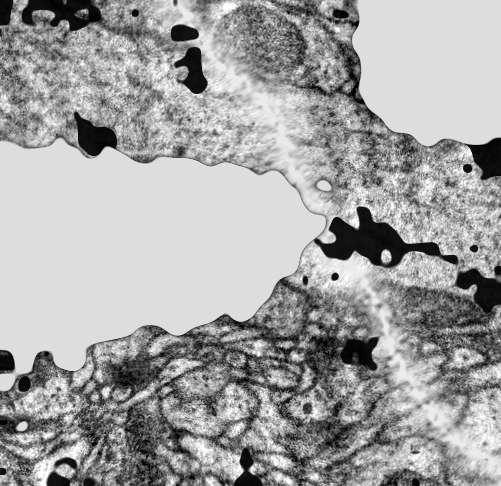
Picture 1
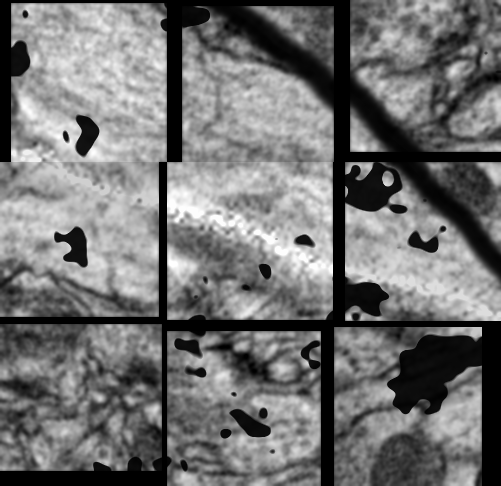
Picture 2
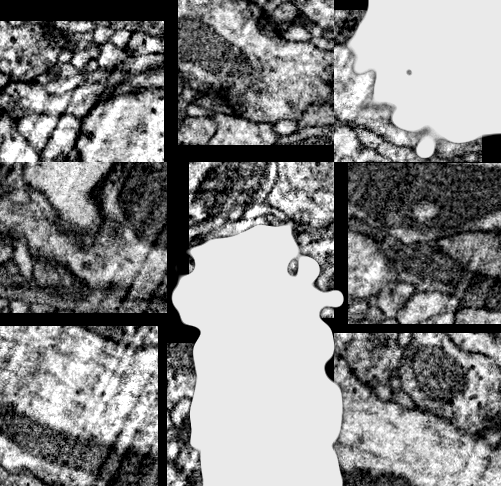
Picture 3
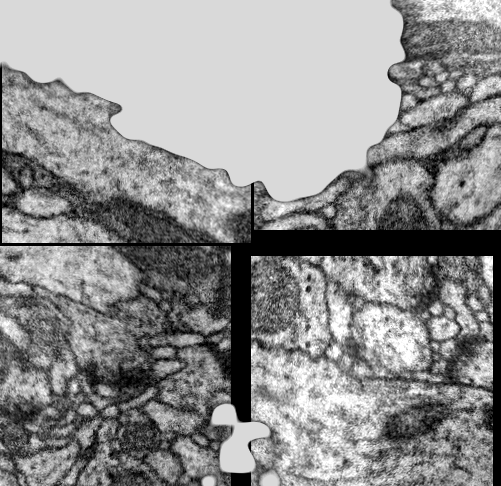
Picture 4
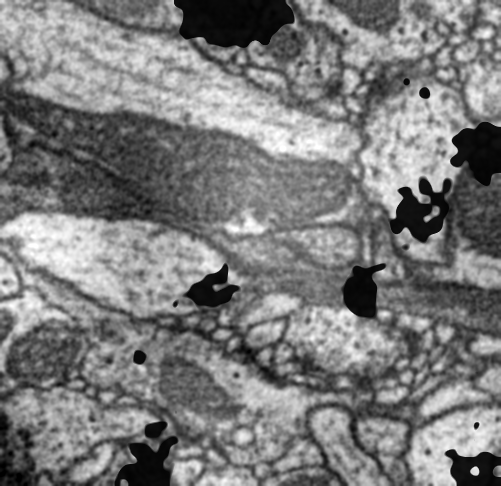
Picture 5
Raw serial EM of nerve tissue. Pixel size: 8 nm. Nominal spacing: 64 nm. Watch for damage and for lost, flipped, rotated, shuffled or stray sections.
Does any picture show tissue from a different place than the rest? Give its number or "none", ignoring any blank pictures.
none

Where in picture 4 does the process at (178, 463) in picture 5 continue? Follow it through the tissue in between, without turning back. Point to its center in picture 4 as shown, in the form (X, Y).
(165, 463)

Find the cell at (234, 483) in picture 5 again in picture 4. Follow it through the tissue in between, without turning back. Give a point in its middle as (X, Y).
(207, 466)

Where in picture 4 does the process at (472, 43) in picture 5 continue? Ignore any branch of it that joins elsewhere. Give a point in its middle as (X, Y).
(441, 329)

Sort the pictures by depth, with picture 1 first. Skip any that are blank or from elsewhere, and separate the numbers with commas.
1, 4, 2, 3, 5

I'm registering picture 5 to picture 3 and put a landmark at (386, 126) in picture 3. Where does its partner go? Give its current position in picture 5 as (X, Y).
(75, 285)

